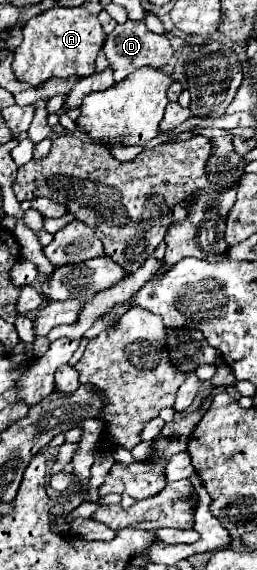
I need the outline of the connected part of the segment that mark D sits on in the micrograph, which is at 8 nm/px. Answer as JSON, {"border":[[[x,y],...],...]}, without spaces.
{"border":[[[128,20],[126,24],[118,24],[108,36],[106,36],[106,42],[104,42],[104,48],[102,48],[110,60],[110,66],[114,68],[114,78],[126,78],[130,72],[142,68],[142,66],[152,66],[152,68],[162,68],[170,62],[174,50],[170,46],[170,40],[166,36],[160,36],[160,34],[154,34],[150,32],[142,22],[134,22],[134,20]]]}

